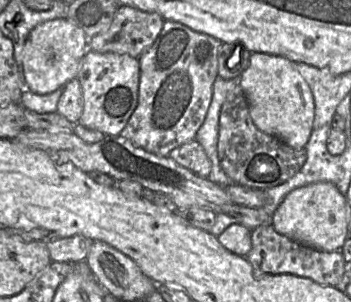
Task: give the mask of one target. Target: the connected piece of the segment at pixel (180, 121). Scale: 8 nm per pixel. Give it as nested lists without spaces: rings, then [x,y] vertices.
[[[165,20],[155,42],[138,58],[138,102],[120,135],[159,156],[168,156],[174,148],[194,140],[211,103],[222,44],[212,36]]]

